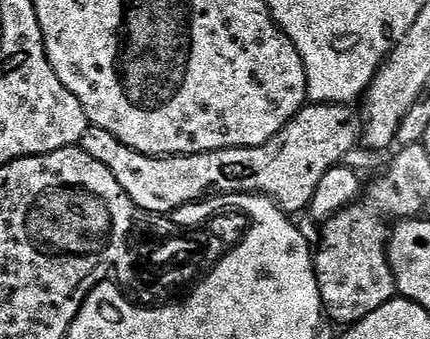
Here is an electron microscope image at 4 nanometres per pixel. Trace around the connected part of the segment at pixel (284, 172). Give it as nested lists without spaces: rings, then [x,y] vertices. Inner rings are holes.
[[[307,104],[292,118],[290,124],[281,128],[273,140],[260,146],[242,146],[236,150],[214,150],[208,154],[184,154],[173,158],[152,158],[150,154],[142,154],[117,140],[105,128],[88,125],[81,143],[81,149],[97,164],[105,164],[109,172],[121,184],[123,191],[141,208],[154,214],[174,215],[177,208],[190,202],[201,202],[208,196],[217,194],[264,194],[266,198],[276,202],[288,215],[295,216],[298,210],[306,211],[310,207],[313,196],[317,192],[317,184],[325,176],[325,172],[340,165],[343,158],[358,142],[361,142],[361,118],[351,111],[347,104]]]

